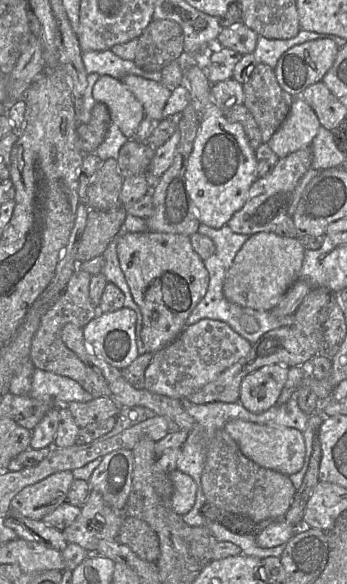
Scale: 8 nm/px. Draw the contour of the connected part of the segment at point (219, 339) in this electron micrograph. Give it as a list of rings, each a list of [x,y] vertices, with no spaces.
[[[201,319],[187,325],[173,341],[152,353],[152,359],[144,372],[144,389],[176,399],[185,399],[246,357],[250,350],[251,344],[225,322]]]

